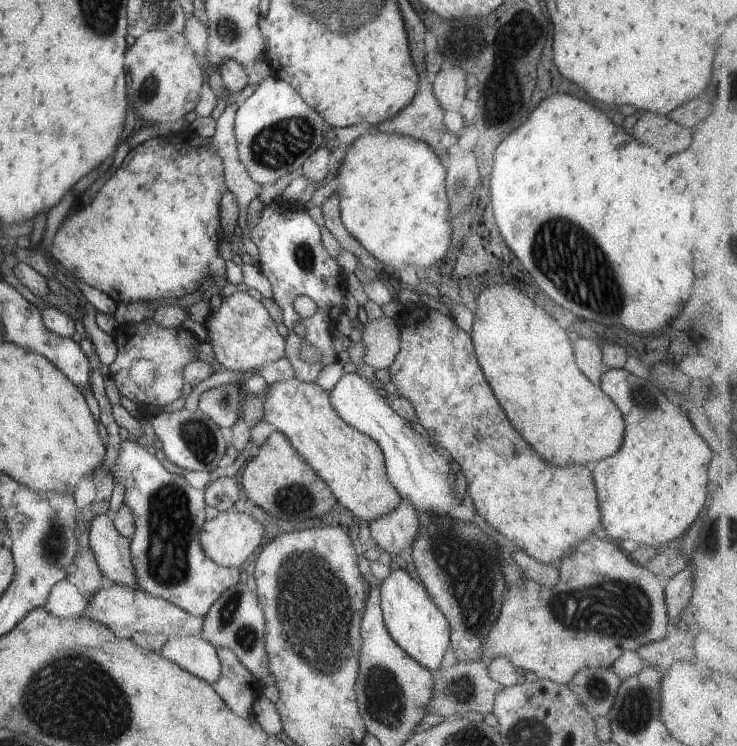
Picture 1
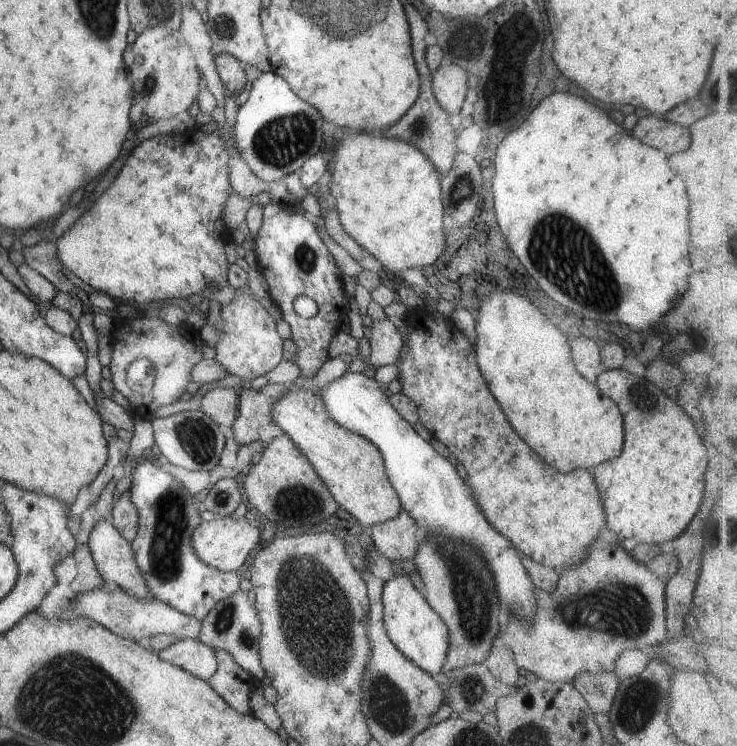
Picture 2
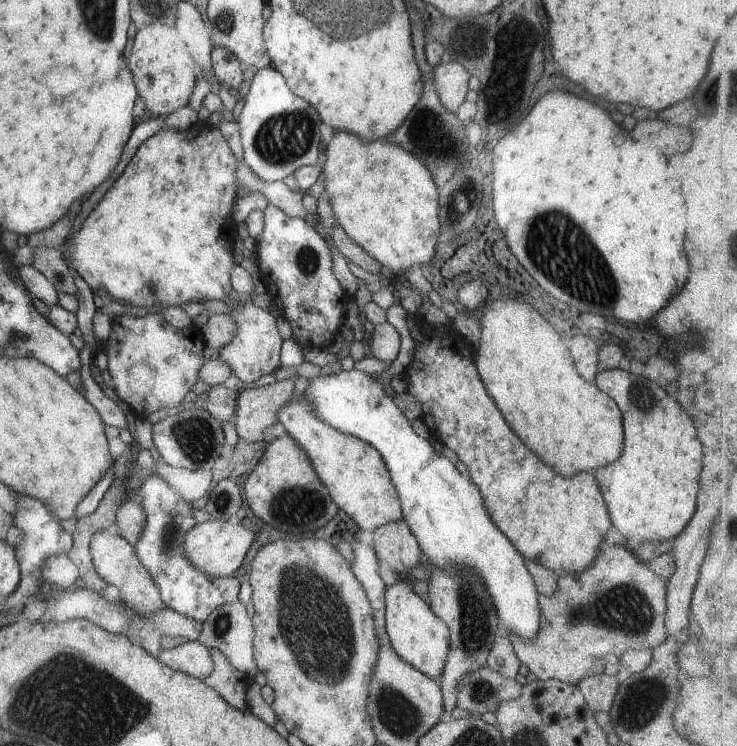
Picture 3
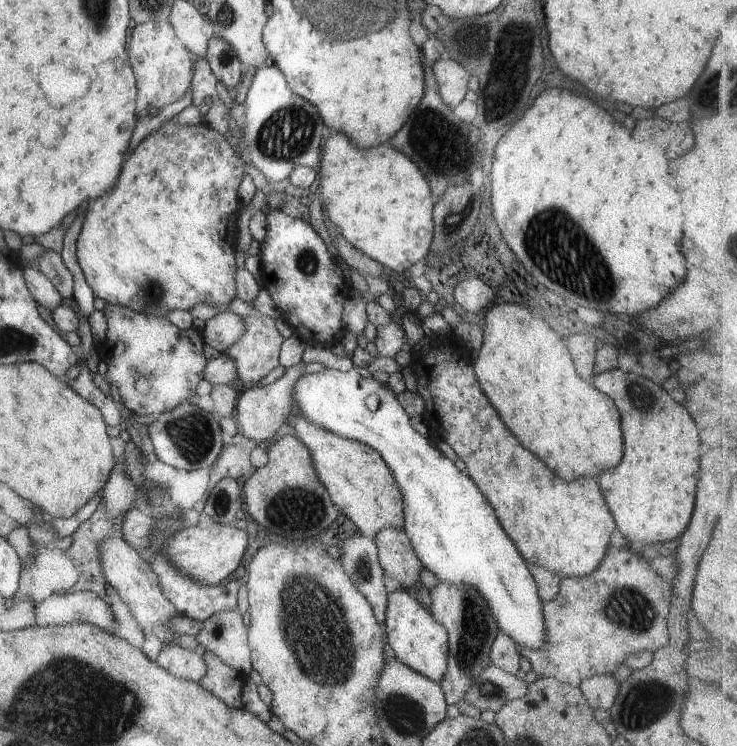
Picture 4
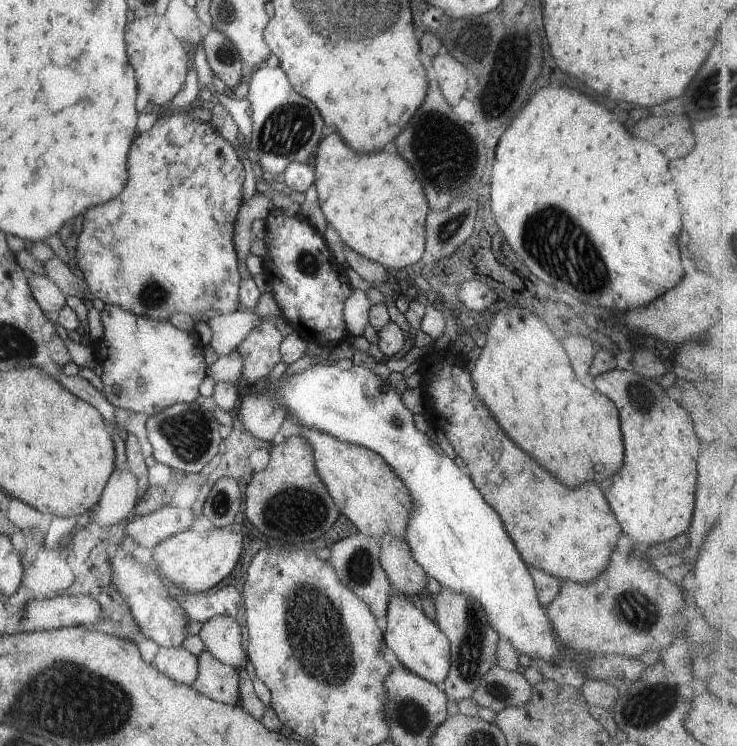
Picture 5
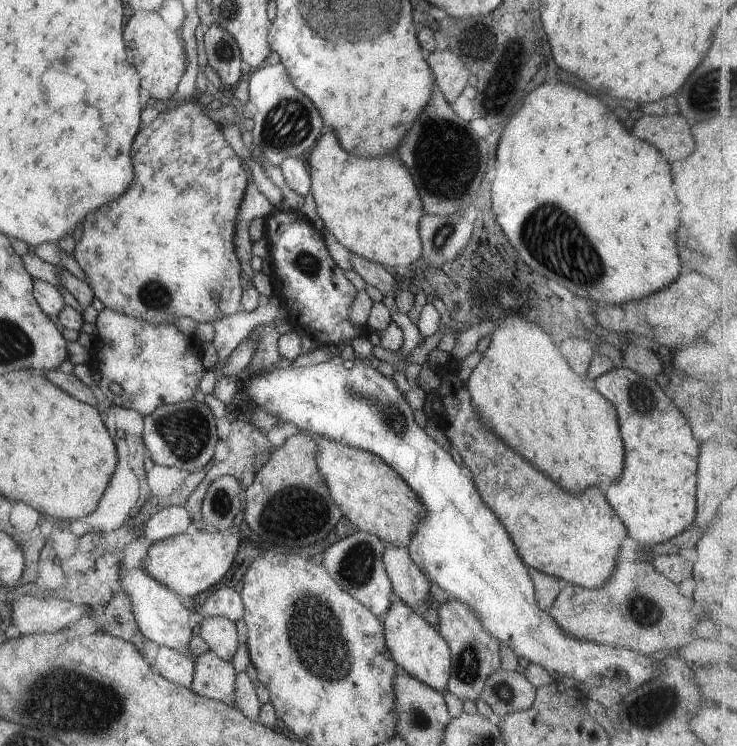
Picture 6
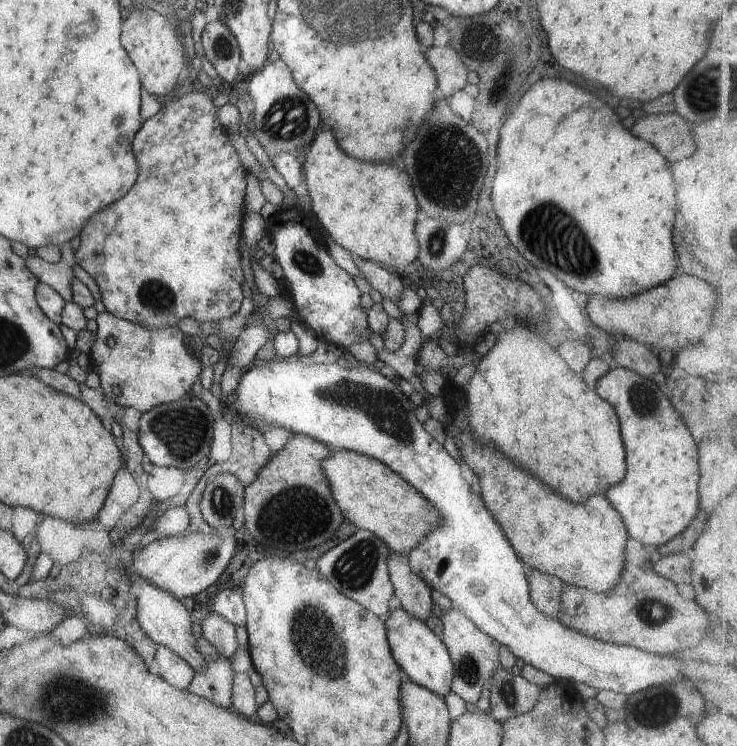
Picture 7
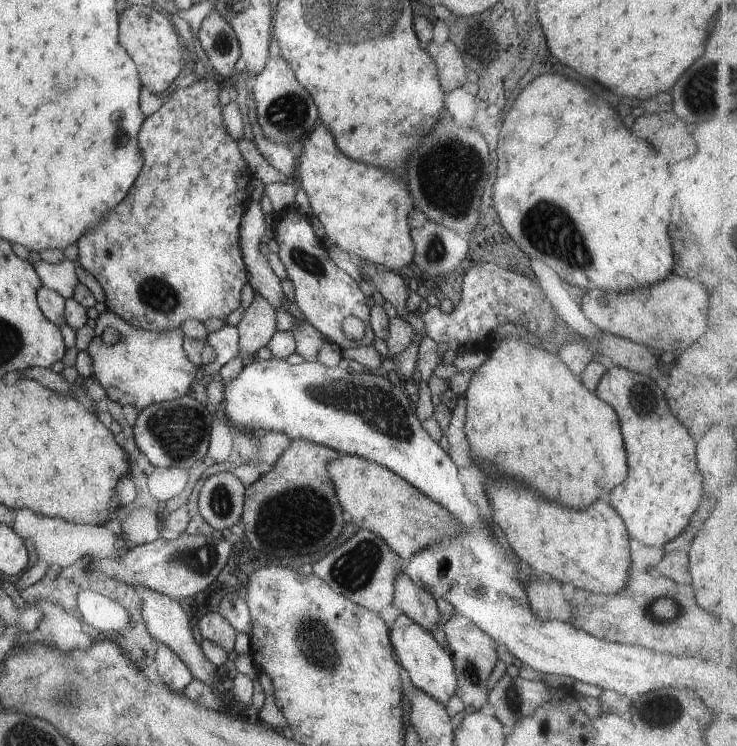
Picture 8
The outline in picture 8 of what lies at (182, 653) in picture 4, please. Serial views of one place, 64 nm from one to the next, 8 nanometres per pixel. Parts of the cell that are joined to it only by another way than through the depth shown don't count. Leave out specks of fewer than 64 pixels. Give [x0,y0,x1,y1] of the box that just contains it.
[155,645,193,692]

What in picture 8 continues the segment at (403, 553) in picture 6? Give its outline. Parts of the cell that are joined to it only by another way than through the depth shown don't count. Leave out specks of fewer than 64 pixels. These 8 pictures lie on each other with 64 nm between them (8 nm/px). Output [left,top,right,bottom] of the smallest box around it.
[392,568,445,631]

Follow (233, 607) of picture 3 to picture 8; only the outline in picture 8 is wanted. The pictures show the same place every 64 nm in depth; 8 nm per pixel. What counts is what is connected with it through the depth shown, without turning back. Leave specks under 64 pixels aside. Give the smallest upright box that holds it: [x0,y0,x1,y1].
[198,612,237,656]

